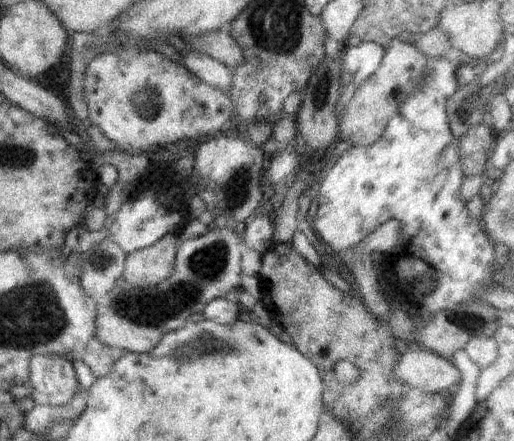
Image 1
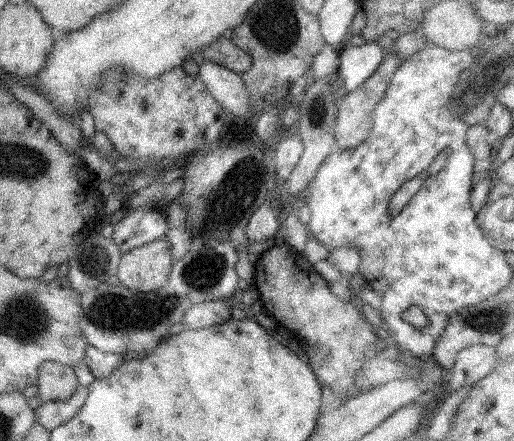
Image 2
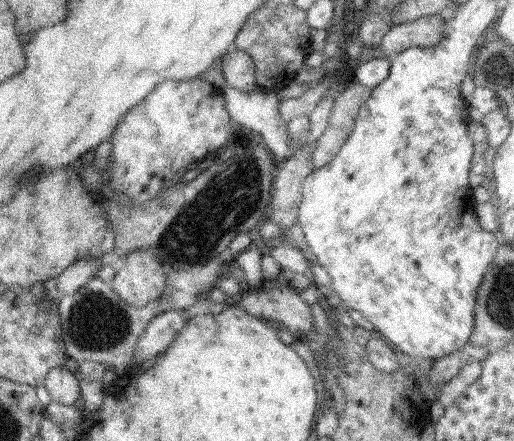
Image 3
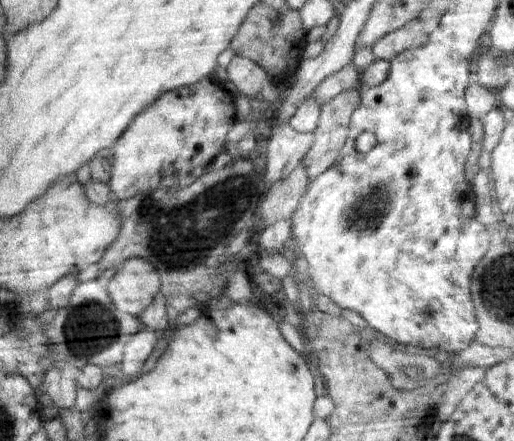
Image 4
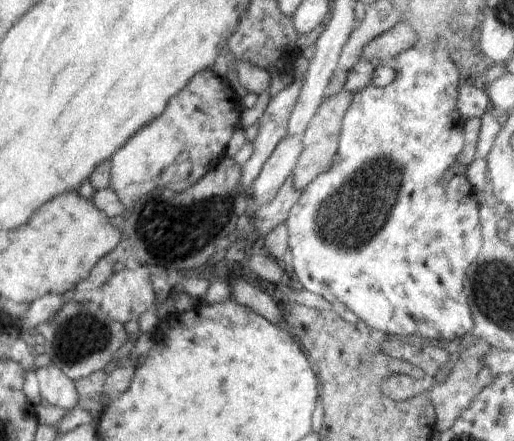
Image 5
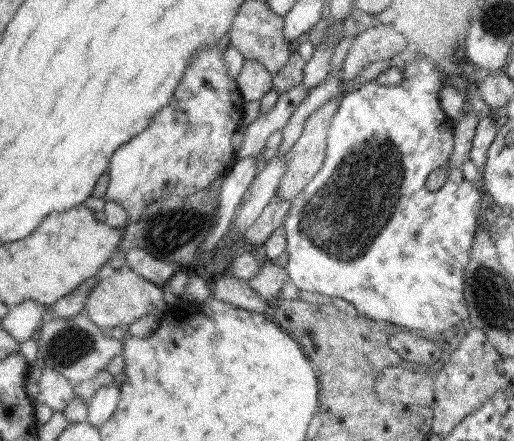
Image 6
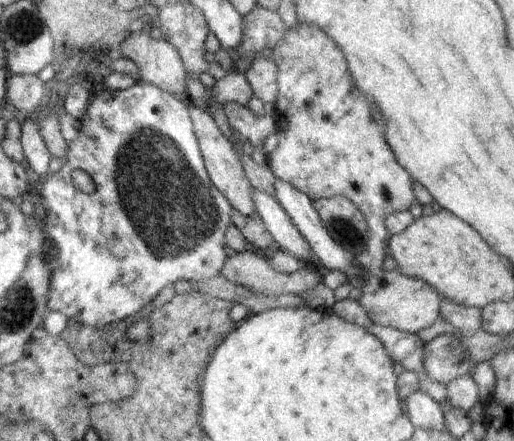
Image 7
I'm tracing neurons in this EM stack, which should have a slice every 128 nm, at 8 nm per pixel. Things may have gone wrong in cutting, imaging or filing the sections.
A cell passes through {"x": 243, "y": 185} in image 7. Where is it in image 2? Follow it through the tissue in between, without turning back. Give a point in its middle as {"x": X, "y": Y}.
{"x": 353, "y": 122}

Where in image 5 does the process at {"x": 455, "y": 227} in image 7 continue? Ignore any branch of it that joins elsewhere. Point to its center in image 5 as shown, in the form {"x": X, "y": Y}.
{"x": 57, "y": 250}

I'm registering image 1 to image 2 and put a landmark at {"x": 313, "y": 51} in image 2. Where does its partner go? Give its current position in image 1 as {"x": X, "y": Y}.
{"x": 313, "y": 51}

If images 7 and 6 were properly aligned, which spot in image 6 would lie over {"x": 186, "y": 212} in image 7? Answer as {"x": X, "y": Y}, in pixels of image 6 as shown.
{"x": 327, "y": 212}

